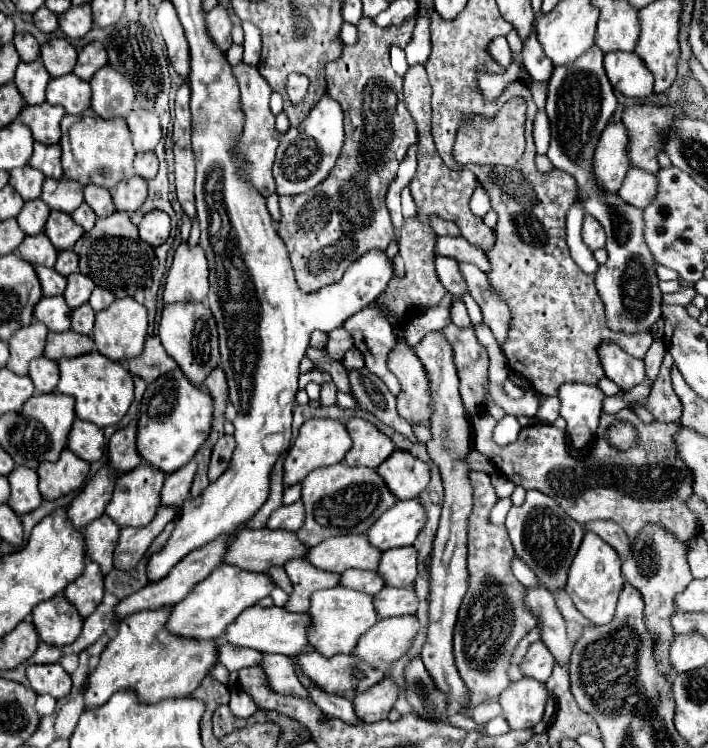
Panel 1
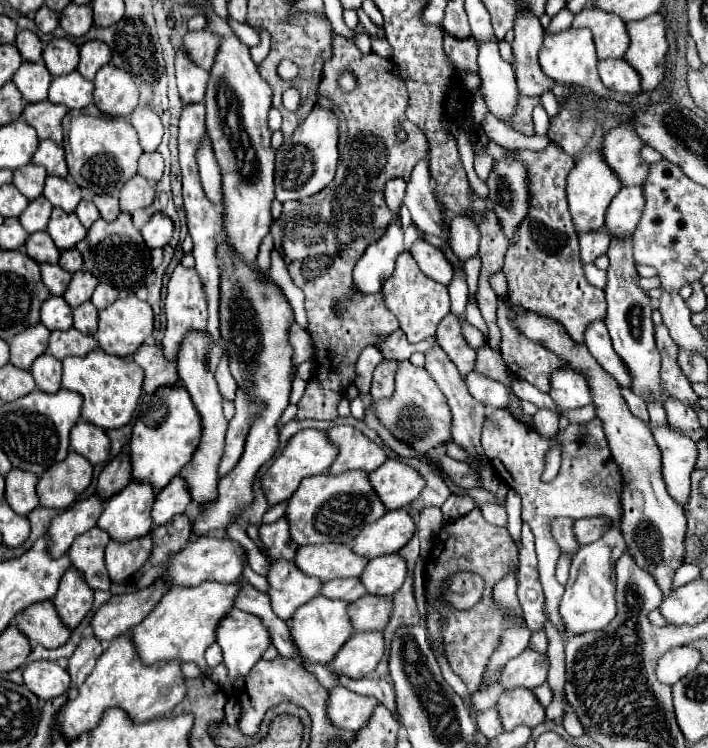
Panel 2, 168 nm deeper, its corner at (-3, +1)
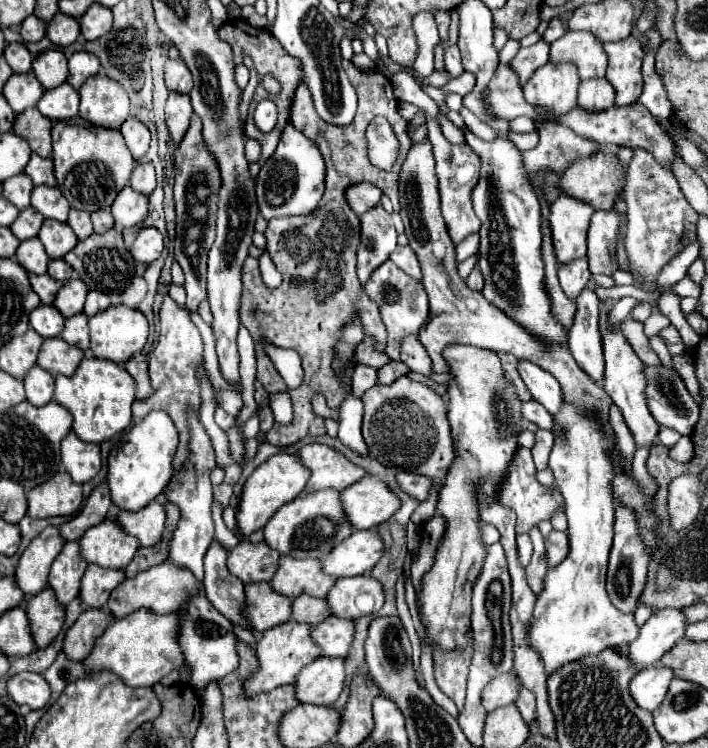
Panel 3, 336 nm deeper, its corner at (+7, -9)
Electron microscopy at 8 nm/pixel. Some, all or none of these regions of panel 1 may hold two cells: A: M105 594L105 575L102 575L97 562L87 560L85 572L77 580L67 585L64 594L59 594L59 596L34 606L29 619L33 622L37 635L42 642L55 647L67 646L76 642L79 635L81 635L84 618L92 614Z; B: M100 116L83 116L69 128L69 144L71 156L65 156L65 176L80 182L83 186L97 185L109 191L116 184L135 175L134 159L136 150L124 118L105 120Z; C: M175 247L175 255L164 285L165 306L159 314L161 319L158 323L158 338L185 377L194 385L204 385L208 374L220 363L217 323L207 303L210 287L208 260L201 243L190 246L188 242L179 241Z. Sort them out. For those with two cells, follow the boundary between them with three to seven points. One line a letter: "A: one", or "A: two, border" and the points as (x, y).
A: two, border (64, 594), (75, 607), (83, 619)
B: one
C: two, border (206, 302), (204, 300), (185, 300), (174, 301), (165, 305)

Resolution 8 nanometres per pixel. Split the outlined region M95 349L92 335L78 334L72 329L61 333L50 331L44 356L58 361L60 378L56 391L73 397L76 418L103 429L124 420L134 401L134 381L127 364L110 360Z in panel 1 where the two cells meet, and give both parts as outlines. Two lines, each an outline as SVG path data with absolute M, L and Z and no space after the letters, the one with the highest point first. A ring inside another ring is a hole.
M74 330L55 333L49 332L46 339L44 356L59 361L63 357L82 356L94 351L96 345L92 335L78 334Z
M94 350L82 356L63 357L59 359L58 366L60 378L56 391L73 397L76 418L102 429L124 420L134 401L133 375L127 364L110 360Z

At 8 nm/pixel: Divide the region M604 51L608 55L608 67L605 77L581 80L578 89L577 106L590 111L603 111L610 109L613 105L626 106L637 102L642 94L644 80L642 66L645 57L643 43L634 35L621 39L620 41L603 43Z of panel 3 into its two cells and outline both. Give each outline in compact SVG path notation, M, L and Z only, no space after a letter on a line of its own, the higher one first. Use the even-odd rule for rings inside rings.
M630 34L626 39L603 45L608 55L605 77L614 86L615 104L626 106L637 102L644 88L641 70L646 51L643 43Z
M606 77L581 80L577 106L590 111L610 109L616 102L616 92Z

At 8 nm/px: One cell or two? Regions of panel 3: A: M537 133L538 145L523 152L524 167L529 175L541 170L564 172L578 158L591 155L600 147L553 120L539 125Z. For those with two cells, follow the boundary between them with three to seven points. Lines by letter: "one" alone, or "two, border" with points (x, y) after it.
A: one

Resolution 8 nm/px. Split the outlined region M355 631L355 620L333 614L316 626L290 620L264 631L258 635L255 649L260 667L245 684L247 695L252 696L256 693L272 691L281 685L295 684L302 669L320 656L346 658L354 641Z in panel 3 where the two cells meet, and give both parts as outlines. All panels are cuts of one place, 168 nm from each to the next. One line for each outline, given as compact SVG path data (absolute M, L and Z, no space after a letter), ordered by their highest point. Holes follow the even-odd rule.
M332 614L314 626L313 639L321 648L321 656L346 658L354 641L355 631L355 620Z
M290 620L259 634L255 654L258 656L260 667L245 684L247 695L272 691L281 685L295 684L302 669L321 656L321 648L313 639L313 630L314 626L309 623Z

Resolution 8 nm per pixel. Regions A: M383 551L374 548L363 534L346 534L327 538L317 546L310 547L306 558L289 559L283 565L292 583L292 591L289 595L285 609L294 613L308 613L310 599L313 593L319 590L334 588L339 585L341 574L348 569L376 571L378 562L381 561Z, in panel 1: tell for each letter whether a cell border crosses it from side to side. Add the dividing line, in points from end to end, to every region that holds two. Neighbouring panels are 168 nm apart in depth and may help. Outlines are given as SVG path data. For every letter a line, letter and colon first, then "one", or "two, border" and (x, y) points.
A: two, border (306, 557), (317, 568), (340, 574)

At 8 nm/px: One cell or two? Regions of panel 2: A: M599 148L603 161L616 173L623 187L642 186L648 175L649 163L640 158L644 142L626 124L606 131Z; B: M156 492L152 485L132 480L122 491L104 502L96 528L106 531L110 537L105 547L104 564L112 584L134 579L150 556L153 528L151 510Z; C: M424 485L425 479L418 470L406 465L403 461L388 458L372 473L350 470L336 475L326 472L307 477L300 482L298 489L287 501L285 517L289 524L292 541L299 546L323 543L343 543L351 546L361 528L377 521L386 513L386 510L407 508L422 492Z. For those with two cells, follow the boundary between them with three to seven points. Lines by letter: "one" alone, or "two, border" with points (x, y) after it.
A: one
B: two, border (150, 534), (144, 534), (127, 542), (110, 540)
C: two, border (369, 473), (367, 476), (369, 484), (379, 501), (387, 509)

